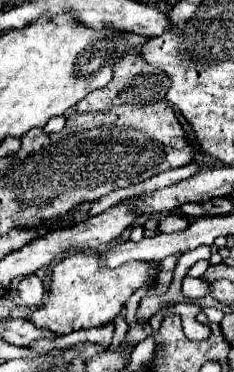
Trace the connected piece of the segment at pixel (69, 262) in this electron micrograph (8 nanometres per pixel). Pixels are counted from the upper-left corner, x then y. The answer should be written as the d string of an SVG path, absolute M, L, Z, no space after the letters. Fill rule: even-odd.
M81 251L61 259L53 267L51 287L45 305L33 311L29 321L35 323L37 327L55 331L57 335L65 335L79 329L101 327L113 321L121 313L123 305L137 289L145 287L145 283L155 285L161 273L159 263L153 265L149 261L129 261L117 269L109 269L101 267L101 261L103 261L101 251Z

